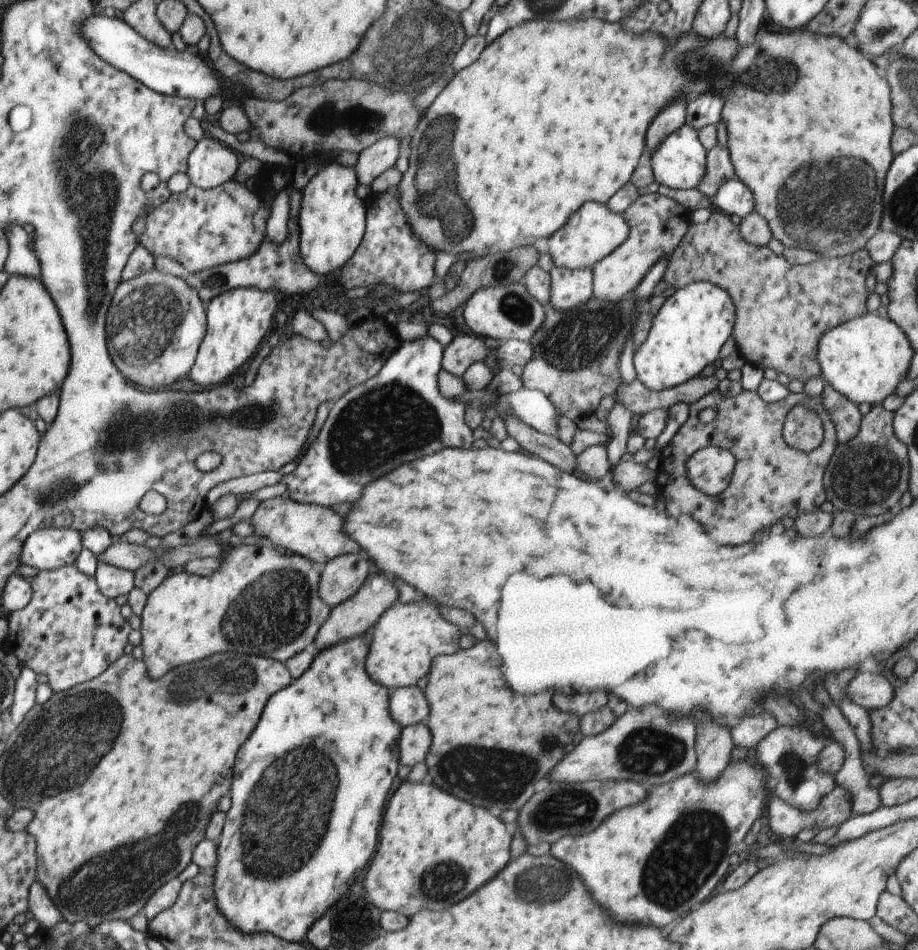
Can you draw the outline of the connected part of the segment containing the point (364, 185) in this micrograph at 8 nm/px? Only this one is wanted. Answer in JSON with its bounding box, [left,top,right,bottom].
[354,136,400,195]

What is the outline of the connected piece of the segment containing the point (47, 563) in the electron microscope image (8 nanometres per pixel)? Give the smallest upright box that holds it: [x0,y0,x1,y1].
[21,528,83,571]

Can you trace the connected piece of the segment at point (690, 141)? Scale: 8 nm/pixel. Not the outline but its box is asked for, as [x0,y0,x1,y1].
[650,124,707,188]

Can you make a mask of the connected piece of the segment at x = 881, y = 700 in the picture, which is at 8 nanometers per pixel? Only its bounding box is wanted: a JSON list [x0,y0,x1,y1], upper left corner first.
[846,672,893,711]

